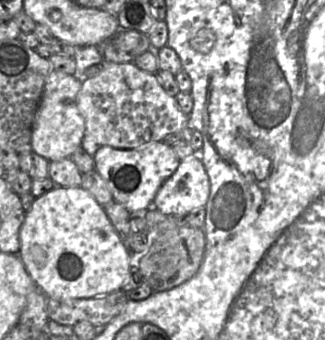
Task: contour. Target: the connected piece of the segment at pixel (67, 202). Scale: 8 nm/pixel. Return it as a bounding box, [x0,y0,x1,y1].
[19,186,131,301]

